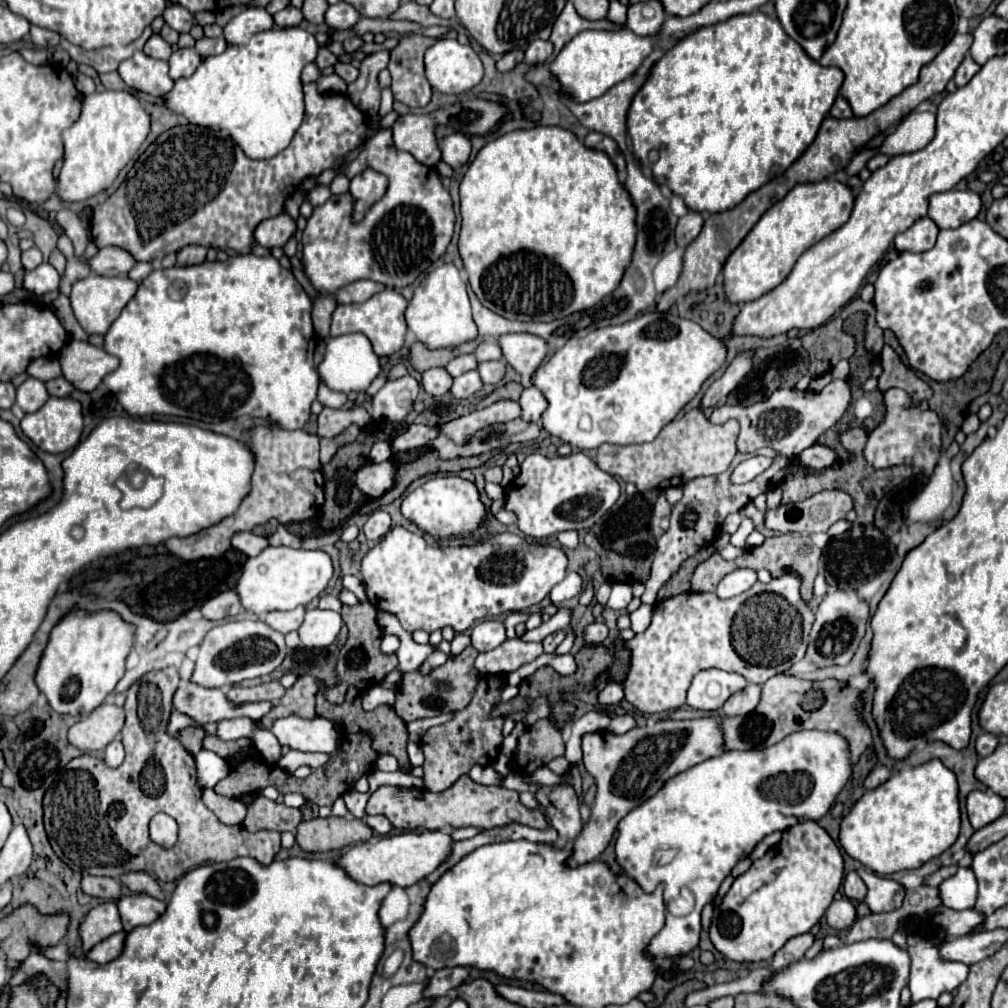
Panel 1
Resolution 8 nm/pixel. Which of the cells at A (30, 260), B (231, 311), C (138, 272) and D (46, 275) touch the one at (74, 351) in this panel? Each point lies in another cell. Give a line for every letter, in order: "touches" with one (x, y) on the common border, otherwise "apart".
A: apart
B: touches (114, 367)
C: apart
D: apart

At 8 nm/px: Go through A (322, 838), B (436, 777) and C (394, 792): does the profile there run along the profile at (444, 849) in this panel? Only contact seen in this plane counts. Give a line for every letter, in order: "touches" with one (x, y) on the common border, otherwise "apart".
A: touches (356, 843)
B: apart
C: touches (435, 829)

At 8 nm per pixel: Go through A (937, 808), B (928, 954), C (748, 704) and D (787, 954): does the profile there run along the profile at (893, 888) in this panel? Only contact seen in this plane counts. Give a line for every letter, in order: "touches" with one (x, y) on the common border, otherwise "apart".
A: touches (874, 871)
B: apart
C: apart
D: apart

